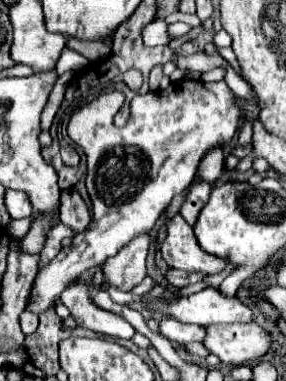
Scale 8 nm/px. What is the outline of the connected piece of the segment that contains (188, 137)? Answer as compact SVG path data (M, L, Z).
M178 80L164 90L134 96L128 122L116 128L112 118L122 104L124 96L114 90L92 100L70 118L68 134L88 156L86 190L92 200L92 222L38 272L28 302L28 310L36 314L54 306L60 292L88 268L102 266L134 236L152 230L174 194L190 186L206 152L228 144L242 120L256 120L260 112L256 94L252 100L244 100L226 82L208 84L200 80Z

